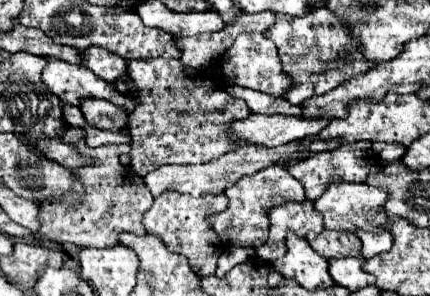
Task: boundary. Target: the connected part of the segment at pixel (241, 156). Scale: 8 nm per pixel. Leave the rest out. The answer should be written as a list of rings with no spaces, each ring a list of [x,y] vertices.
[[[336,140],[334,142],[314,142],[310,146],[310,152],[308,154],[298,154],[296,150],[296,142],[288,142],[284,146],[278,146],[278,148],[264,148],[264,146],[240,146],[236,148],[234,152],[228,152],[228,154],[222,154],[220,158],[216,160],[210,160],[210,162],[204,162],[204,164],[186,164],[186,166],[176,166],[176,164],[166,164],[166,166],[160,166],[156,170],[152,170],[150,174],[144,176],[144,184],[148,186],[148,190],[152,192],[152,196],[160,196],[162,192],[166,190],[176,190],[176,192],[184,192],[184,194],[190,194],[190,196],[204,196],[204,194],[218,194],[222,190],[226,190],[228,186],[236,184],[242,176],[246,174],[254,174],[262,168],[268,168],[272,164],[292,164],[300,158],[306,158],[314,152],[322,152],[322,150],[334,150],[336,146]]]

